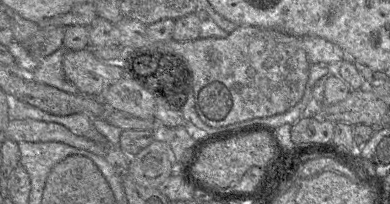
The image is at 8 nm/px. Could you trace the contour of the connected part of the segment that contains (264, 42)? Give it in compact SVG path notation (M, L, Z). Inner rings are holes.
M124 17L116 25L119 32L118 46L123 49L139 49L142 47L159 50L168 54L181 56L190 72L190 90L193 90L197 104L197 114L203 122L211 127L221 127L237 122L269 117L283 113L292 108L303 96L309 77L310 62L303 47L301 37L286 33L254 27L237 26L225 38L197 38L188 41L151 40L147 33L147 25L131 18Z

